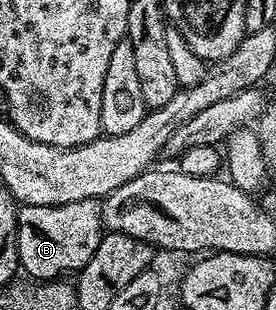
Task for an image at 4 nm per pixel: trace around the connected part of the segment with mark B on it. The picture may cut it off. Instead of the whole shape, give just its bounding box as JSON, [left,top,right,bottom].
[18,198,105,280]

